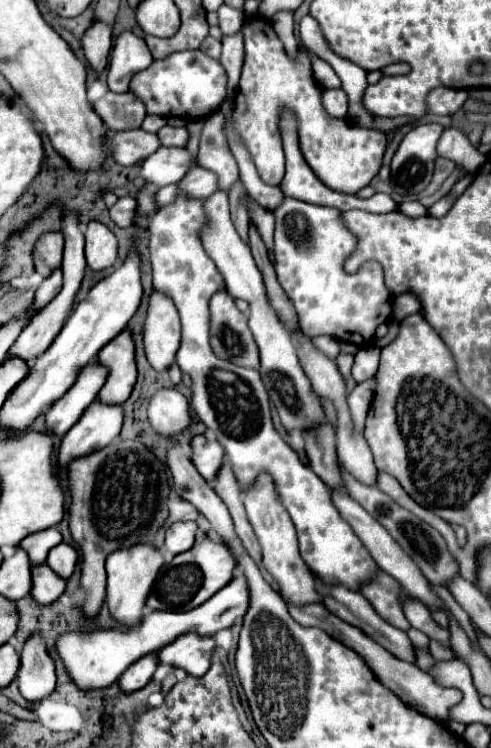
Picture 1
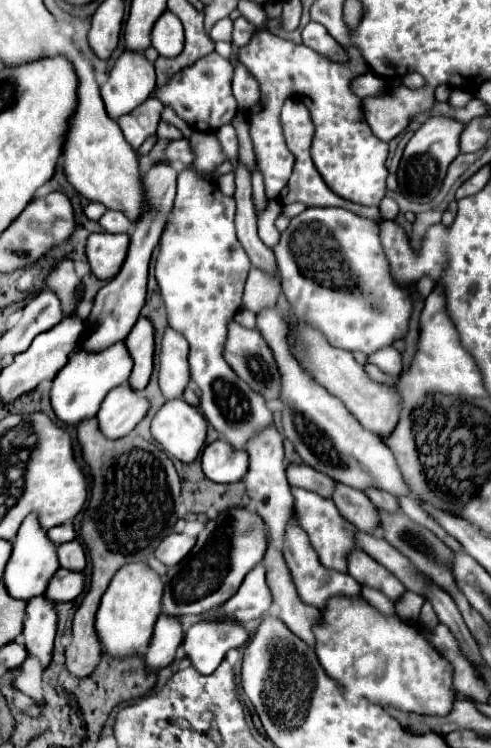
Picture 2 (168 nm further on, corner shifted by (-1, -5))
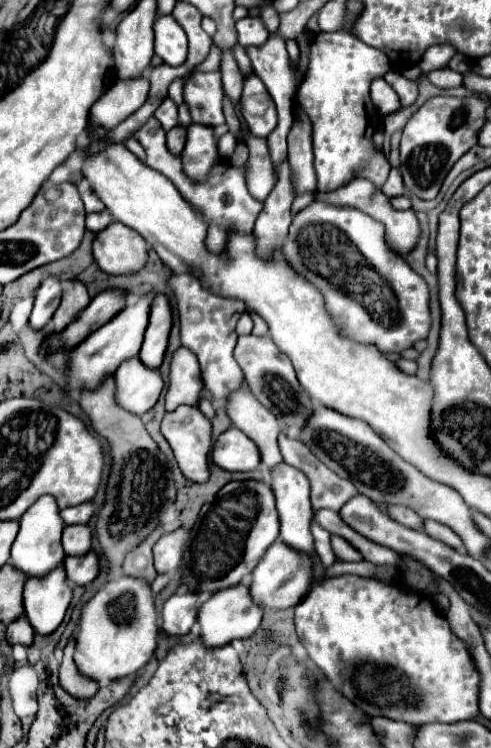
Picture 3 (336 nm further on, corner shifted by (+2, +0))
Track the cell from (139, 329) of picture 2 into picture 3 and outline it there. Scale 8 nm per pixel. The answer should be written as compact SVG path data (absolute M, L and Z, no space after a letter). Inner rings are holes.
M156 295L150 311L150 323L140 349L140 359L148 367L160 367L172 329L172 307L166 295Z

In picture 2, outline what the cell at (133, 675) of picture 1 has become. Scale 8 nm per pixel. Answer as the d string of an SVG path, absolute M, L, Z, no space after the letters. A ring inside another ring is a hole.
M161 614L155 622L155 630L149 642L149 648L143 656L145 668L149 672L157 672L165 666L169 666L175 658L175 652L183 640L183 626L177 618Z

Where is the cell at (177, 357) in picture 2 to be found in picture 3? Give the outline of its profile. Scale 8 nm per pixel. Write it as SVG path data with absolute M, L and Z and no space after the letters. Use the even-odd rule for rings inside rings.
M180 347L170 365L170 387L166 393L166 411L174 411L180 405L192 405L198 407L198 401L202 399L202 373L196 355L190 349Z

